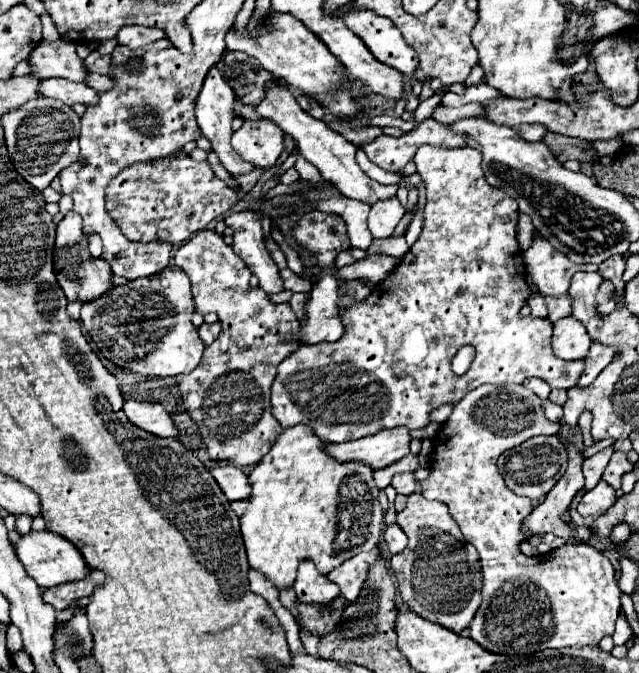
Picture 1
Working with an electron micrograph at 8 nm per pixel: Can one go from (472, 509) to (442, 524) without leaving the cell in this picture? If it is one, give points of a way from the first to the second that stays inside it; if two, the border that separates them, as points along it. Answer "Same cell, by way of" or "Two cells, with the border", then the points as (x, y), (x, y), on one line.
Two cells, with the border (421, 493), (428, 500), (444, 502), (448, 506), (450, 516), (456, 520), (464, 540), (472, 543), (473, 547), (476, 547), (481, 566)

